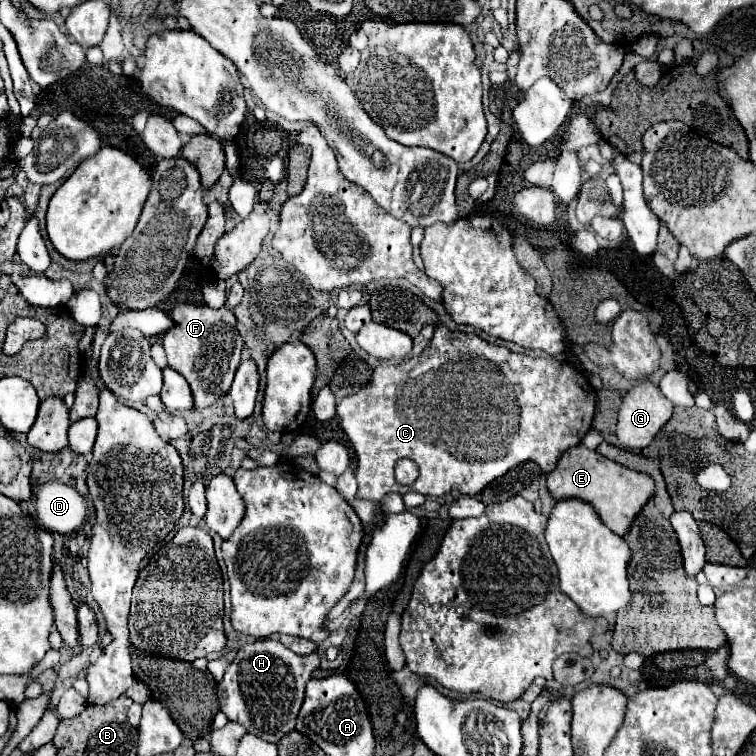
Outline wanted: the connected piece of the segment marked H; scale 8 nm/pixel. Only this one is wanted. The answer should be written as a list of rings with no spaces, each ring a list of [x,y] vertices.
[[[272,639],[242,645],[218,683],[220,711],[228,721],[242,723],[248,733],[268,743],[278,743],[286,733],[294,731],[306,683],[318,667],[320,655],[316,651],[310,655],[298,655]]]

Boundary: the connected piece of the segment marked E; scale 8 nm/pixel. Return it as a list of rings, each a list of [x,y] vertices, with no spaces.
[[[582,443],[562,455],[556,469],[548,473],[546,481],[548,491],[556,501],[582,499],[590,503],[602,523],[610,531],[616,531],[616,535],[620,537],[630,529],[630,523],[634,521],[636,513],[646,505],[646,499],[650,499],[654,493],[654,481],[648,475],[622,467],[602,457],[598,451],[586,449]]]

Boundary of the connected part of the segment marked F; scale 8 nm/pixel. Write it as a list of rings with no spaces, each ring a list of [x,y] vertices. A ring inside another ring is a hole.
[[[176,305],[170,317],[174,325],[162,337],[168,365],[190,383],[196,409],[210,407],[230,391],[236,367],[240,363],[244,341],[238,331],[238,321],[228,307],[210,309],[204,305]]]

